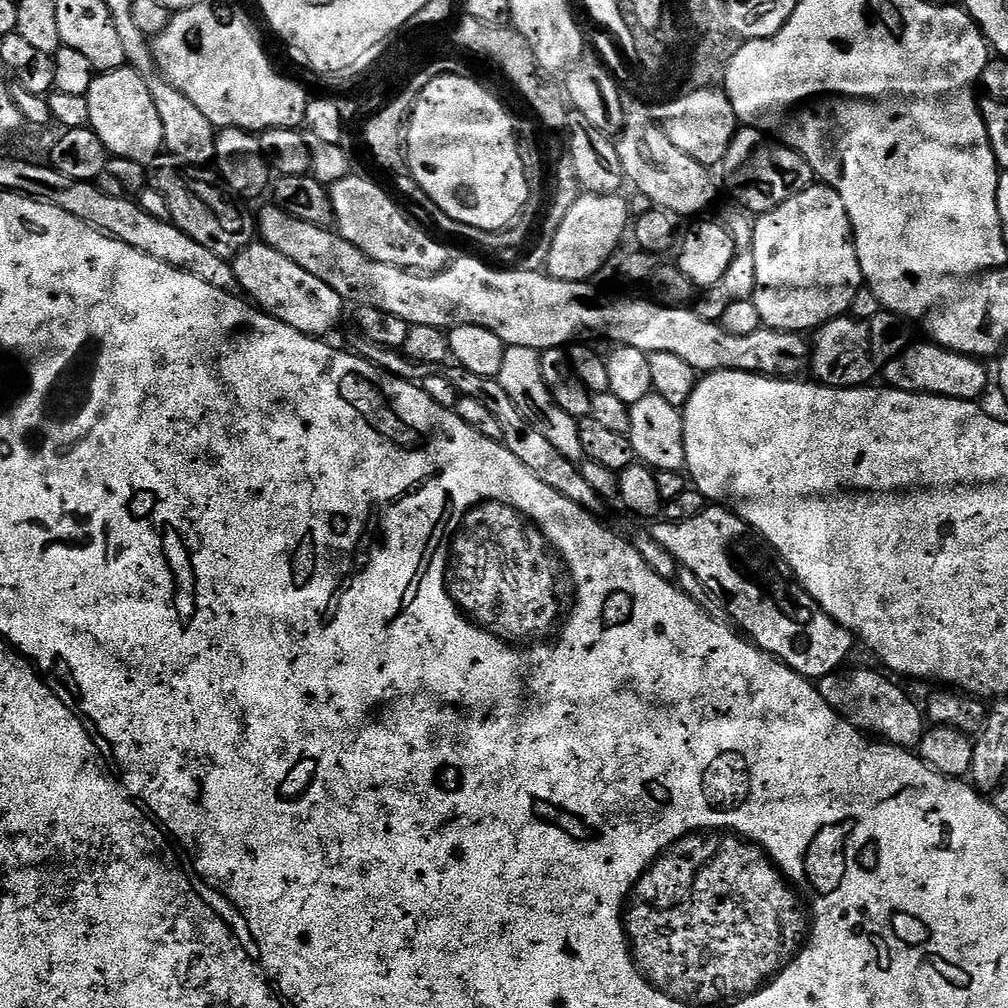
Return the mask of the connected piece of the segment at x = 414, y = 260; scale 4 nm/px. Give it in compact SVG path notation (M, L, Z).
M349 174L331 185L332 214L335 231L371 260L406 268L409 272L435 274L450 263L448 248L428 232L408 221L408 216L375 184L364 176Z

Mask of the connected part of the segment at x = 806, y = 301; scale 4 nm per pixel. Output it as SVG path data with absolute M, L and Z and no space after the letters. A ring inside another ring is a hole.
M813 183L812 187L786 198L782 206L763 213L754 226L750 250L758 269L754 299L761 325L765 328L779 332L811 333L826 322L845 315L851 309L854 294L864 284L846 206L842 206L840 195L826 184Z

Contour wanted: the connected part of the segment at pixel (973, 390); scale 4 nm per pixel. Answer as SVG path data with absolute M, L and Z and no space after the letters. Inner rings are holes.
M913 342L909 344L898 358L894 358L884 367L882 380L889 388L897 388L899 392L918 392L930 396L949 396L955 400L979 401L980 395L990 384L990 372L983 368L981 361L975 356L963 356L957 352L946 350L931 342Z

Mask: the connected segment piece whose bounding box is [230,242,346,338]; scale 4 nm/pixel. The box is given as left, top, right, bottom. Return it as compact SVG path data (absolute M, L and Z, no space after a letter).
M263 242L246 246L246 250L233 256L230 263L234 278L240 283L240 292L255 307L307 336L327 337L327 332L339 322L346 309L346 301L330 290L322 278L314 278L310 270L302 270L298 262L286 258L286 254L278 254L278 250Z

